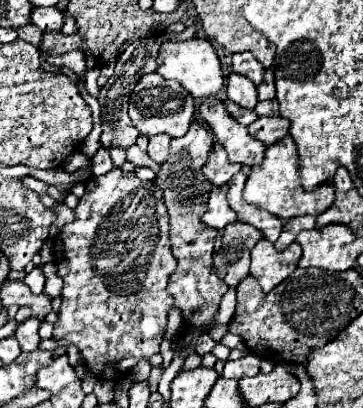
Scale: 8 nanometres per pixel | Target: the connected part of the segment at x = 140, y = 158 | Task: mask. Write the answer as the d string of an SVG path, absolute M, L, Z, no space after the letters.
M132 145L132 147L126 151L126 155L128 155L128 161L130 161L134 167L144 165L144 167L150 167L152 171L158 171L158 169L161 169L161 164L154 163L154 161L148 157L146 151L140 151L138 145Z

